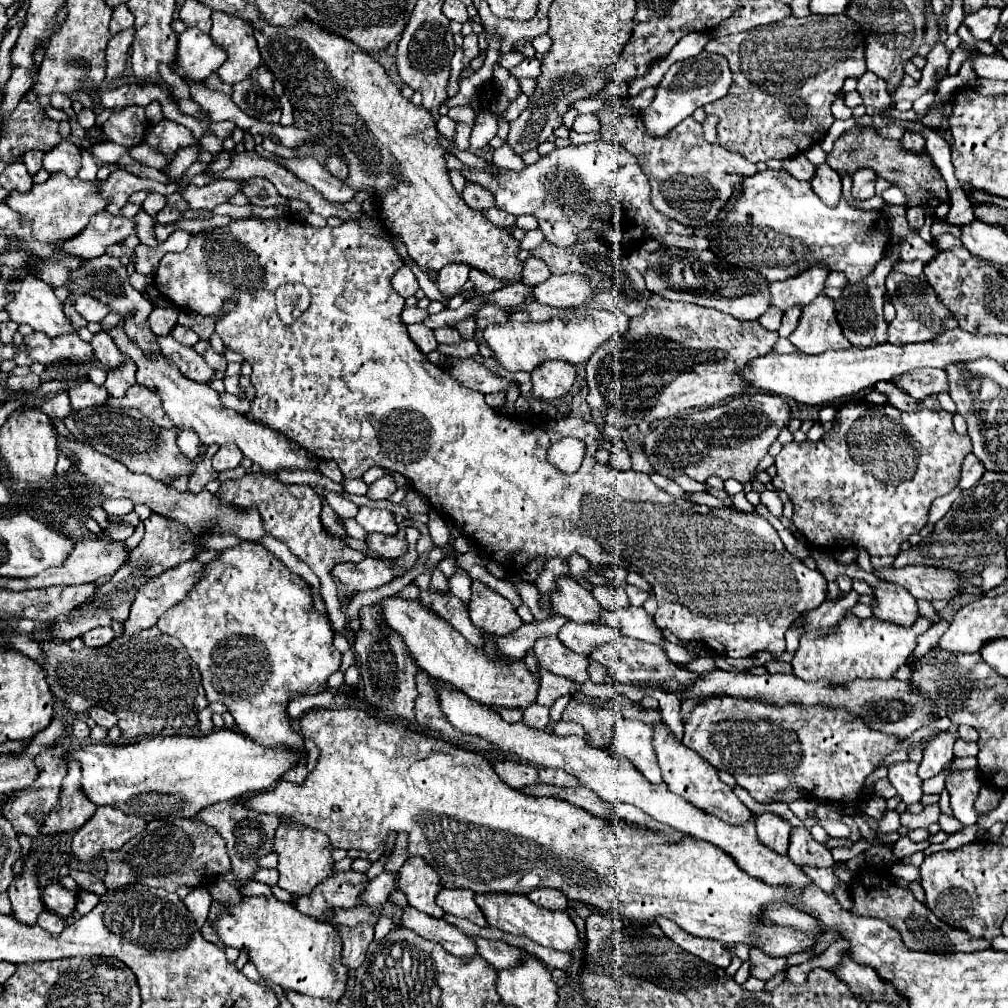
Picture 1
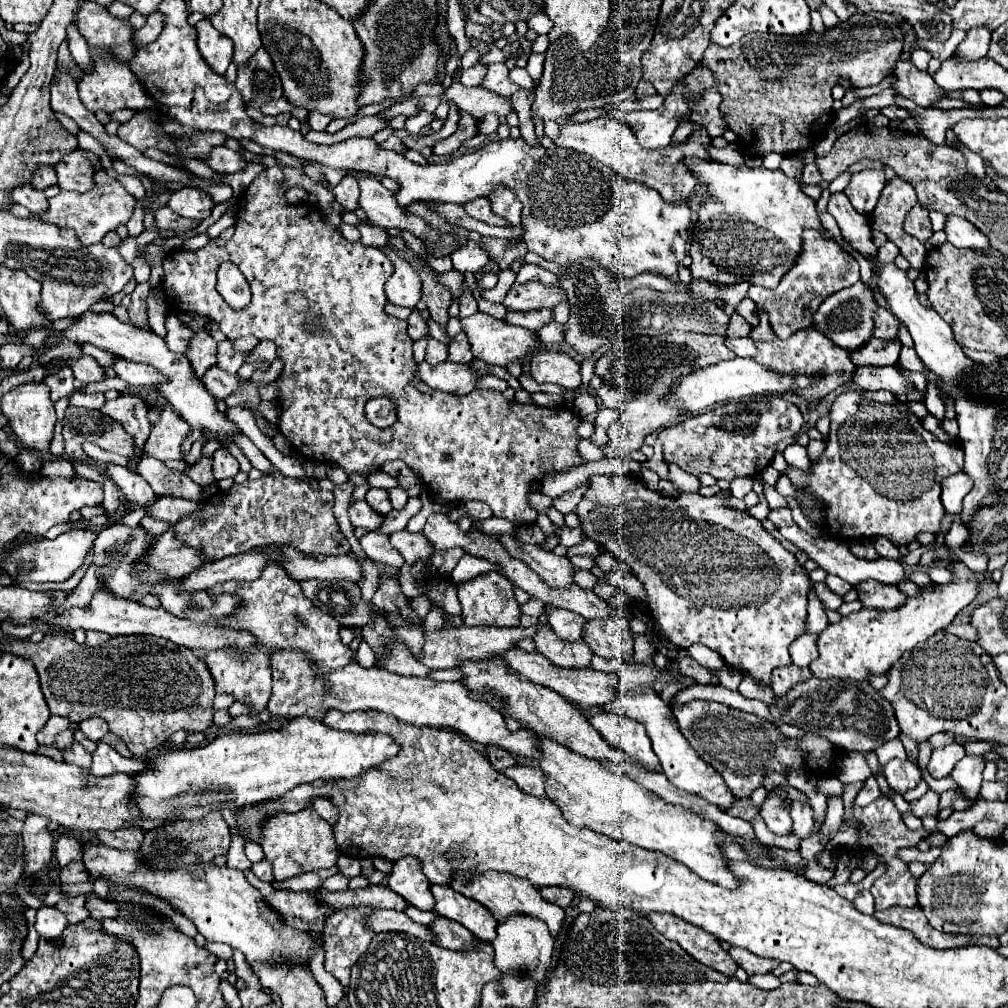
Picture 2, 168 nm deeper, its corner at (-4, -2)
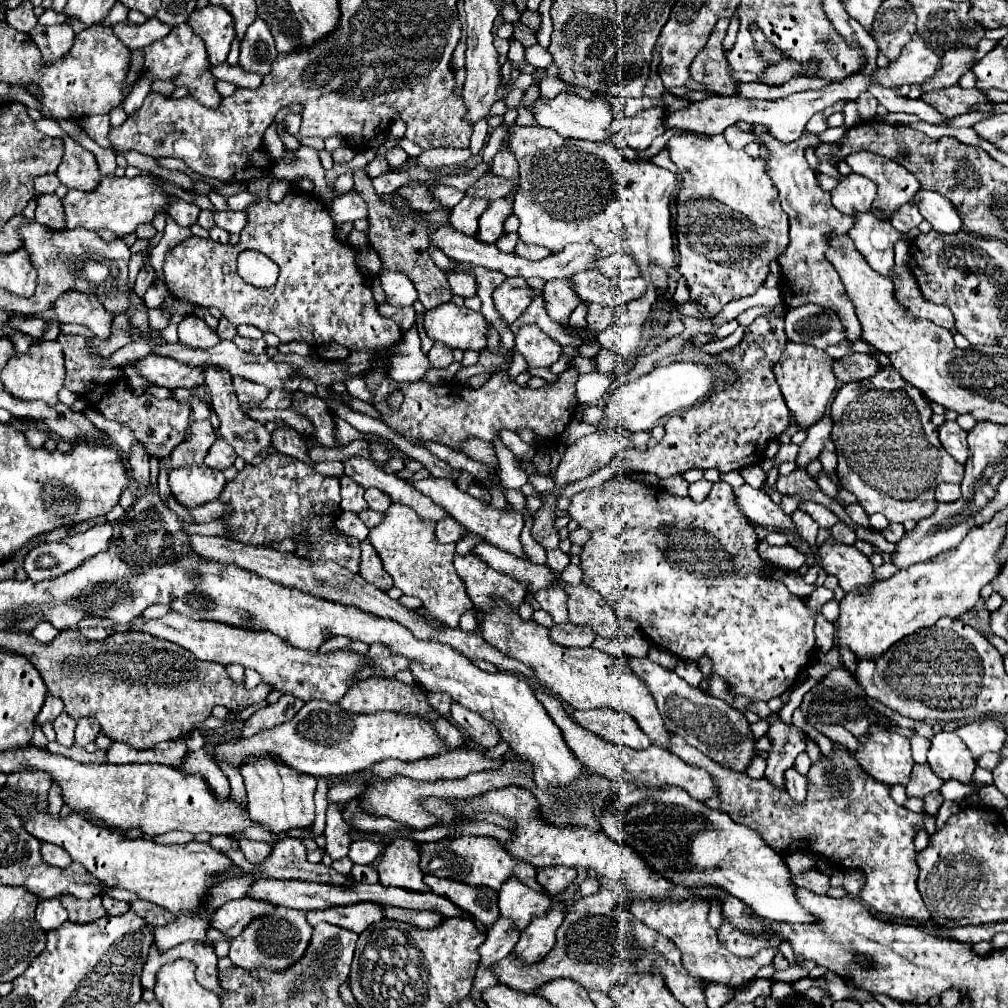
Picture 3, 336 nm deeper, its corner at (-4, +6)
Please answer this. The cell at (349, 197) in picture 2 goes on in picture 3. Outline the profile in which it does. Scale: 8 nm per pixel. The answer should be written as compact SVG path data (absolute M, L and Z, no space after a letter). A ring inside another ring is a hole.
M345 193L329 205L329 213L331 213L335 225L339 227L345 221L367 219L367 203L357 193Z

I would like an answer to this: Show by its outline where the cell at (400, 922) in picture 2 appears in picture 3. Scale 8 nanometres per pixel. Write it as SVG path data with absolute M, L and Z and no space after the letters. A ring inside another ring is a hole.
M353 903L353 905L339 905L339 907L327 907L327 909L315 909L307 911L309 925L317 925L321 921L333 923L337 927L363 933L365 927L369 927L375 921L381 921L381 909L375 903Z

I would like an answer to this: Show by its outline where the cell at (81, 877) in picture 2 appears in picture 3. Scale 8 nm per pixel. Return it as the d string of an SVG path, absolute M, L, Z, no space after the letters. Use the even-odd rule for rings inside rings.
M41 843L41 857L57 867L67 867L67 863L71 863L69 855L65 855L65 851L61 851L61 847L49 845L49 843Z

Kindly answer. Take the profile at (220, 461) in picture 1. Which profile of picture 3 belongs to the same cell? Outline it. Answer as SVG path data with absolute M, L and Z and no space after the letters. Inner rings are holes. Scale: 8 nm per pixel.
M221 437L211 445L207 457L205 457L205 465L211 467L211 469L217 469L217 471L223 471L227 467L233 465L235 461L235 451L233 447L229 447L229 443L225 443Z

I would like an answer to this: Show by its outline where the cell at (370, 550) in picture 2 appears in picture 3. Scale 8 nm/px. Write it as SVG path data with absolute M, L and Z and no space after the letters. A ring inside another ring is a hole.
M391 503L383 521L369 531L369 541L377 549L385 571L393 577L395 587L401 589L403 595L419 597L433 617L441 619L447 627L457 627L459 617L469 611L473 603L467 597L465 583L453 567L455 543L441 545L435 537L435 527L437 521L425 521L411 507Z

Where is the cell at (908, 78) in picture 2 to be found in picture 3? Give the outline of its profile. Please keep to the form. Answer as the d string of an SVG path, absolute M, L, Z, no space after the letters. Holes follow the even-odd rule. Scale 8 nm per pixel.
M959 85L947 87L945 91L937 91L937 95L925 95L923 101L929 103L931 107L935 107L945 117L957 117L957 115L969 113L975 105L989 103L989 99L985 95L981 95L981 91L963 89Z

